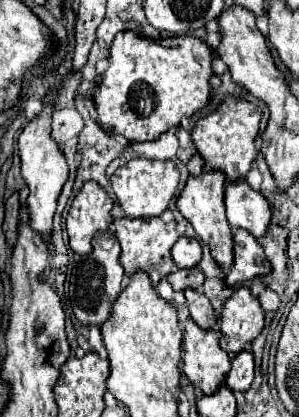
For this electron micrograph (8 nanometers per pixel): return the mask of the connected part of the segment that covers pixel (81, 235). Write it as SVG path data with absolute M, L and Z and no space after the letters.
M94 181L84 183L80 193L74 197L70 213L66 217L66 229L68 229L70 247L74 253L78 253L78 255L92 253L92 237L96 233L108 231L112 225L112 215L110 215L112 207L114 207L114 201L108 197L108 193L102 187L98 187L98 183L94 183Z

